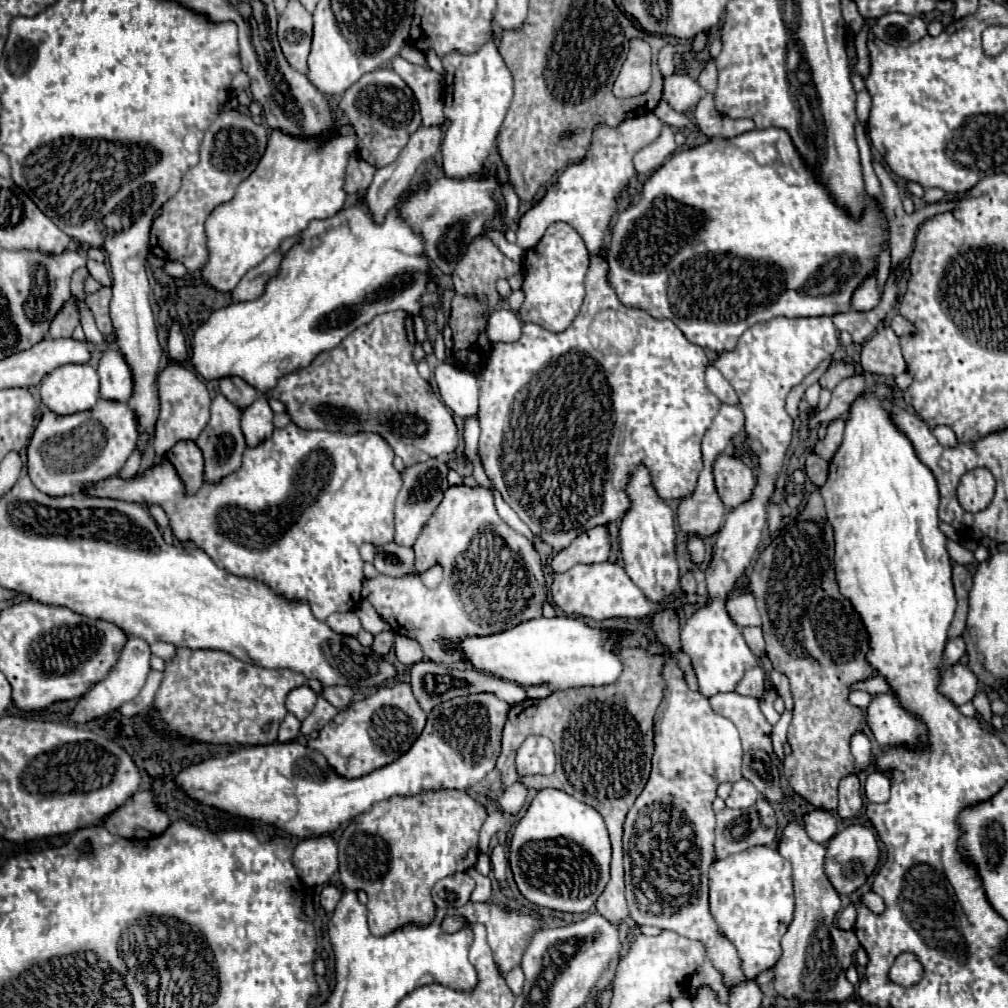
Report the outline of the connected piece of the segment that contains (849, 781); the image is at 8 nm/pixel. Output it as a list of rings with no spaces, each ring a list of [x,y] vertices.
[[[855,774],[847,776],[839,782],[839,808],[837,808],[837,812],[841,818],[853,818],[861,810],[863,800],[861,800],[859,788],[861,788],[861,784]]]

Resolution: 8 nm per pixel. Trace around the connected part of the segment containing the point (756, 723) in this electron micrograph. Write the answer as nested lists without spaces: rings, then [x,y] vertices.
[[[711,696],[709,704],[717,714],[729,718],[737,726],[743,750],[765,750],[773,754],[771,724],[765,720],[759,700],[747,696]]]

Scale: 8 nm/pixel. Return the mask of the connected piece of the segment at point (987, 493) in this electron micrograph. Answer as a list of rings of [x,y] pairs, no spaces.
[[[977,468],[967,472],[957,488],[957,498],[963,510],[967,512],[981,512],[989,506],[995,494],[995,480],[985,468]]]

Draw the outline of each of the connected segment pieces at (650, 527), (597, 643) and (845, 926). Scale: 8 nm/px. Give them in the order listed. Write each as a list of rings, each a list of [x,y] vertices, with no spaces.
[[[637,464],[627,482],[627,496],[629,508],[621,520],[619,540],[621,540],[621,554],[625,562],[625,572],[653,602],[659,602],[665,594],[679,590],[679,566],[675,556],[675,522],[673,510],[669,504],[657,494],[653,476],[645,464]]]
[[[573,616],[533,618],[517,624],[511,630],[489,636],[467,636],[459,642],[443,640],[449,652],[459,652],[461,660],[475,670],[515,682],[523,688],[539,684],[551,690],[573,686],[603,686],[613,684],[621,674],[621,662],[613,650],[611,632],[589,628]]]
[[[849,904],[837,918],[837,928],[841,930],[851,930],[853,928],[853,922],[855,922],[855,906]]]

